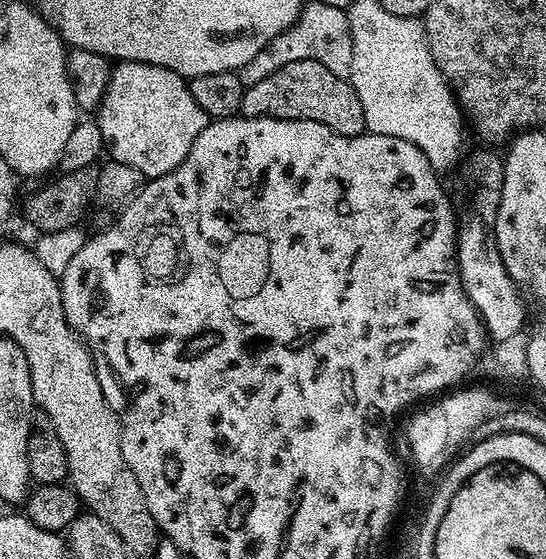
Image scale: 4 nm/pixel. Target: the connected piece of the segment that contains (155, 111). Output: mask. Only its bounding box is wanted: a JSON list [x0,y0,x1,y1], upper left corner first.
[95,61,207,179]

